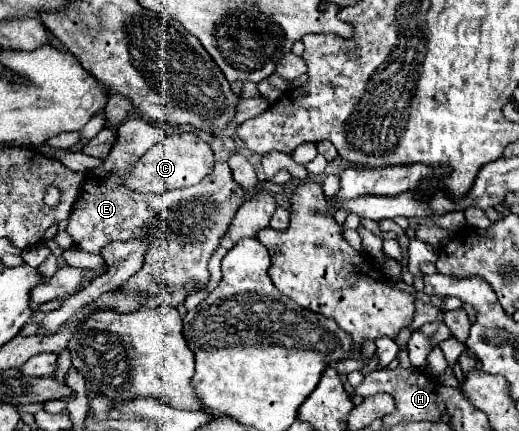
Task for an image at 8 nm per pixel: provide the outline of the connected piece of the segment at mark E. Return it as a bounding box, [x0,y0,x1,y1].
[66,96,270,306]

